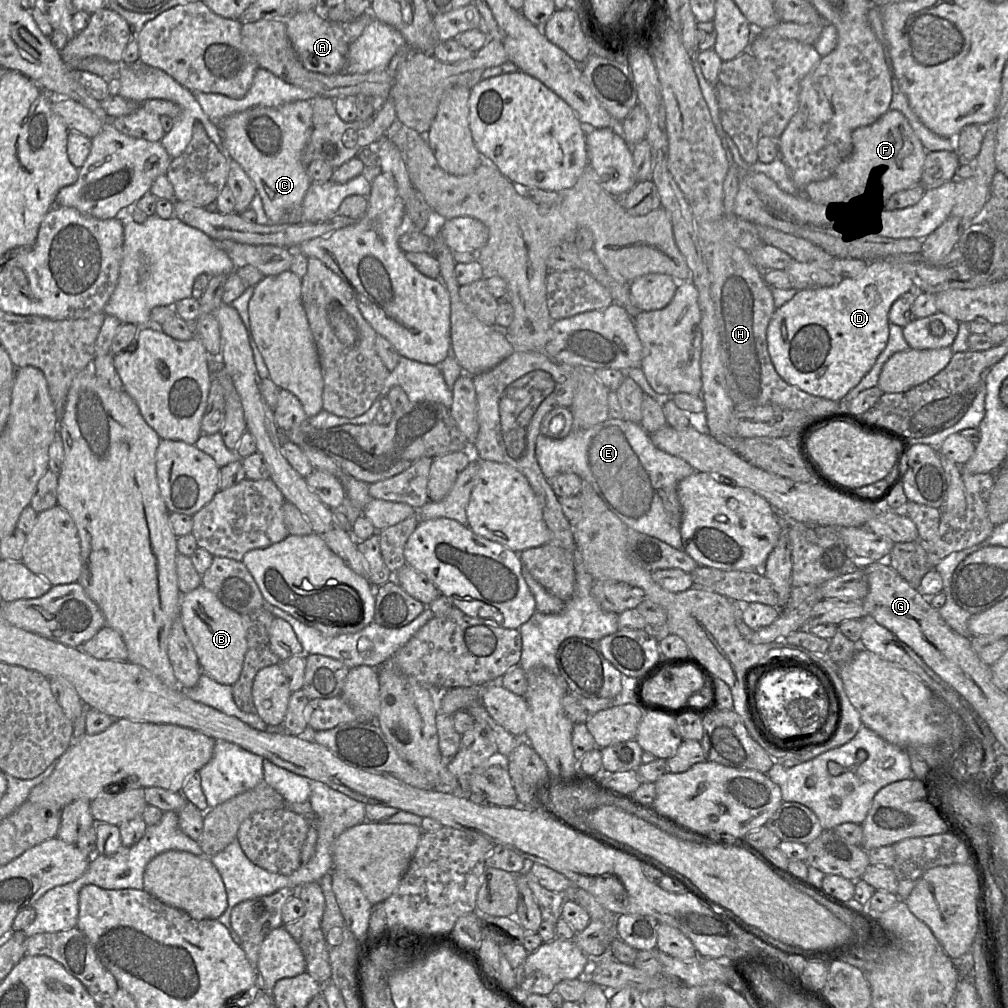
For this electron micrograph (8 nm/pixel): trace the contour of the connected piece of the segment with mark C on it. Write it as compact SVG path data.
M298 100L278 107L252 107L225 117L218 126L229 156L252 180L271 224L301 222L300 207L311 185L301 156L312 133L312 115L309 100Z

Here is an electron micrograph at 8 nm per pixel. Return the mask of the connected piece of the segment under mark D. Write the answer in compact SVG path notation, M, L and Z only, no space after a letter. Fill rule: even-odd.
M876 259L869 262L865 273L859 278L839 278L838 283L834 286L798 290L792 299L775 310L767 328L768 351L776 371L787 383L796 386L804 392L829 400L842 400L845 395L868 373L880 353L886 347L889 338L890 324L888 313L891 305L902 294L912 290L914 290L914 282L912 278L886 259Z

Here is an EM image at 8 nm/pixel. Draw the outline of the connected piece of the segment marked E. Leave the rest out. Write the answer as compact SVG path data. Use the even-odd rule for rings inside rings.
M610 417L589 429L573 430L563 439L552 439L540 433L536 440L536 458L547 480L560 473L577 474L591 484L607 507L630 529L658 538L676 549L683 549L678 484L696 470L682 458L656 447L650 434L640 424Z

